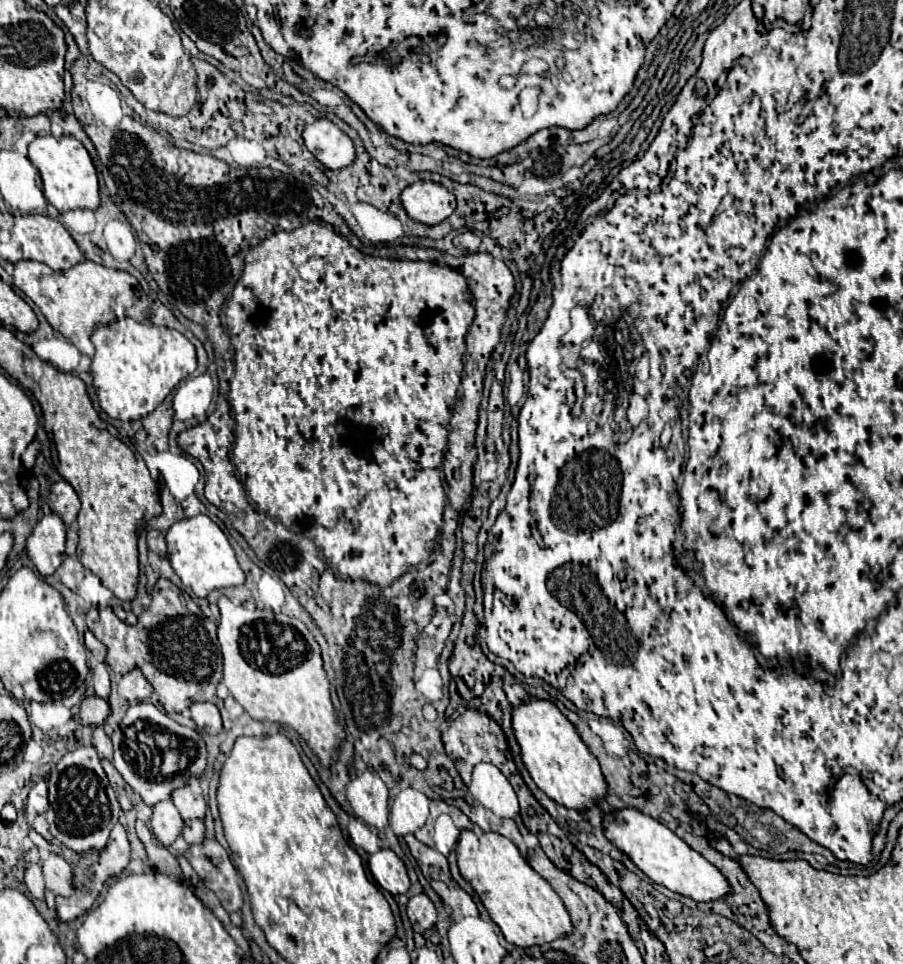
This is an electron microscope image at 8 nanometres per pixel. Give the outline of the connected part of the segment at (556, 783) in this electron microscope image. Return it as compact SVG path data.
M531 699L517 707L513 711L513 731L521 745L523 763L545 795L581 813L603 801L607 795L607 781L599 769L597 757L587 749L575 725L551 701Z

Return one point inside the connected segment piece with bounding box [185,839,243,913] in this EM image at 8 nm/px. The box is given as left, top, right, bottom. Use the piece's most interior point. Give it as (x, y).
(210, 860)

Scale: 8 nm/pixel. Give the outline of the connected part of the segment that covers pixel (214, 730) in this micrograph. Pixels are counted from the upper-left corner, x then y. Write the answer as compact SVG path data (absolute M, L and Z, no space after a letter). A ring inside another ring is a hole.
M193 703L191 705L191 715L199 731L207 735L217 735L223 731L221 725L221 715L215 703Z

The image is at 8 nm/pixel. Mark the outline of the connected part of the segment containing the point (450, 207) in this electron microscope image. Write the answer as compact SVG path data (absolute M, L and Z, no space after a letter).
M417 181L401 193L407 215L423 225L437 225L445 221L457 207L455 195L441 183Z

